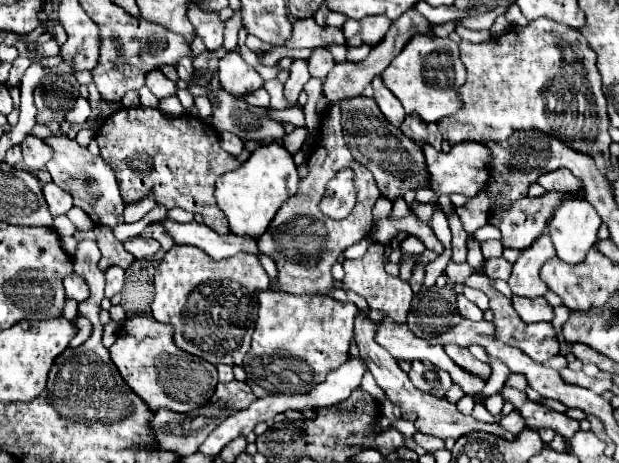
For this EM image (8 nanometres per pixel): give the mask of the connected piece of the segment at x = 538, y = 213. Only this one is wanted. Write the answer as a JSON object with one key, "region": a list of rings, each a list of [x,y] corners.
{"region":[[[547,192],[541,198],[525,196],[509,210],[489,216],[489,224],[501,230],[505,248],[525,250],[543,234],[543,226],[547,226],[551,214],[557,210],[561,200],[563,194],[559,192]]]}

